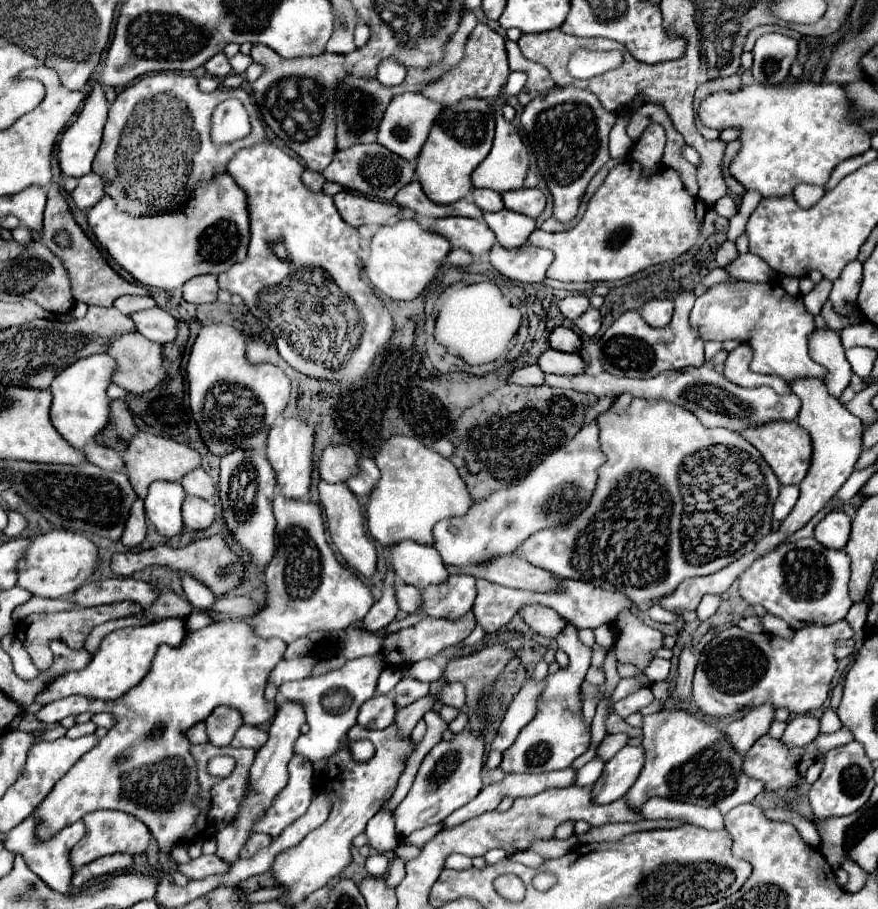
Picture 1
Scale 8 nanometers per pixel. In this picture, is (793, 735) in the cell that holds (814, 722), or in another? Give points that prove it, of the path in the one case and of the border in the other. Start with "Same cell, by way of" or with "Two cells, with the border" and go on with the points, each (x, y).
Same cell, by way of (807, 733)

